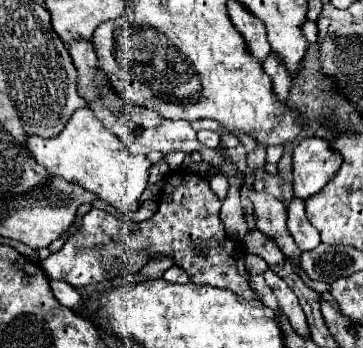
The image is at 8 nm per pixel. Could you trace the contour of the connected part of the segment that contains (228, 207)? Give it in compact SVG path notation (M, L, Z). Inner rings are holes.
M236 175L236 177L228 177L228 193L222 199L222 211L220 211L220 219L226 227L228 237L232 237L234 241L242 241L246 235L246 219L242 215L242 207L240 207L240 187L246 183L246 175Z

